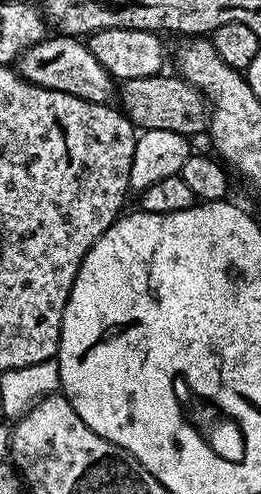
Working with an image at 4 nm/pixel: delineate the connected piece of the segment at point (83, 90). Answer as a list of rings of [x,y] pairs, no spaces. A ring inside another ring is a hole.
[[[45,36],[38,44],[22,51],[18,59],[18,72],[30,84],[66,92],[87,102],[108,104],[114,98],[112,75],[102,68],[102,64],[98,64],[98,60],[94,60],[94,52],[90,52],[90,48],[80,38]]]

